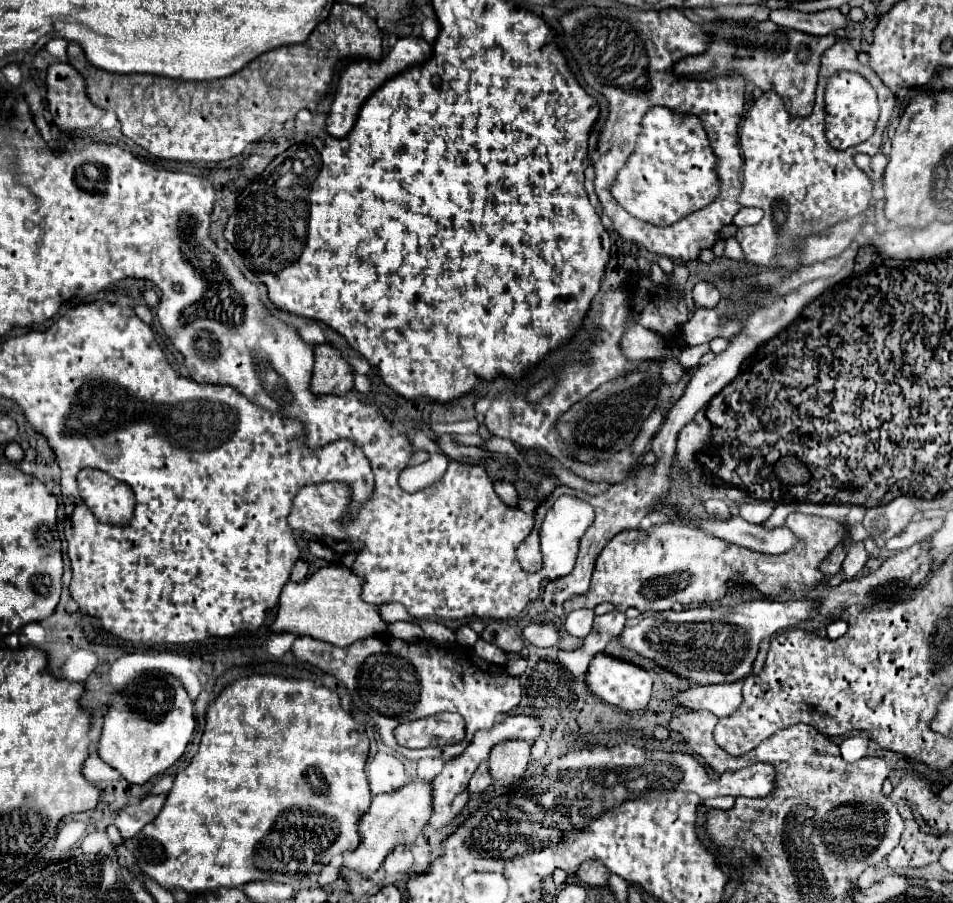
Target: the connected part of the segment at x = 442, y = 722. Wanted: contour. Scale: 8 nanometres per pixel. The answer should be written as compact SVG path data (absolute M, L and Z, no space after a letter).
M438 713L426 719L400 723L394 737L402 747L420 749L430 745L454 745L466 735L464 719L458 713Z

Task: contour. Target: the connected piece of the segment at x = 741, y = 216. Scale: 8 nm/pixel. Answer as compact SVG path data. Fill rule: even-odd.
M744 207L736 213L734 217L734 225L736 227L746 227L746 225L756 225L762 219L762 209L756 207Z

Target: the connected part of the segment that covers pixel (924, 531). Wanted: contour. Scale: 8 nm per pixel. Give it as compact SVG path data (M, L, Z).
M922 519L918 523L910 523L900 535L892 537L890 541L886 541L886 549L888 551L904 551L910 549L912 545L924 541L926 537L930 537L930 519Z

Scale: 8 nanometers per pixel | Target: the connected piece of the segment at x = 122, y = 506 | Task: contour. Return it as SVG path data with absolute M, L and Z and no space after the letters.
M84 469L78 473L78 489L80 497L102 523L122 525L132 519L136 499L126 483L98 469Z

